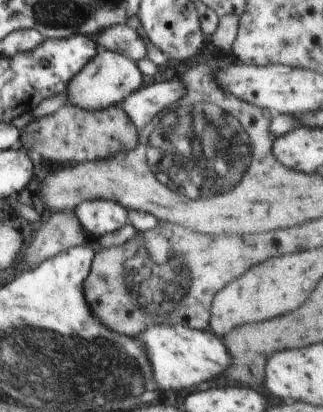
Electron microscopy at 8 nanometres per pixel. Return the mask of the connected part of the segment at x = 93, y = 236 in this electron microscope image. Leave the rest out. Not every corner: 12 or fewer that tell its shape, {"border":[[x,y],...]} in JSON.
{"border":[[84,201],[75,213],[93,241],[129,222],[122,205]]}

